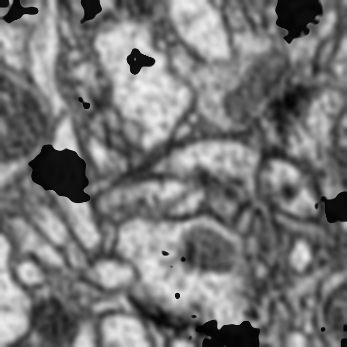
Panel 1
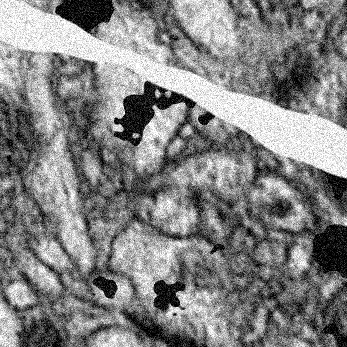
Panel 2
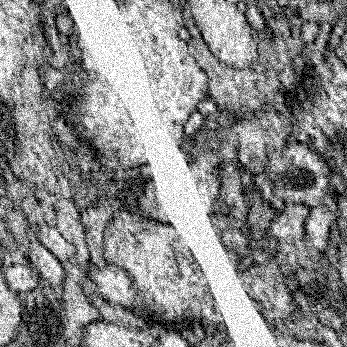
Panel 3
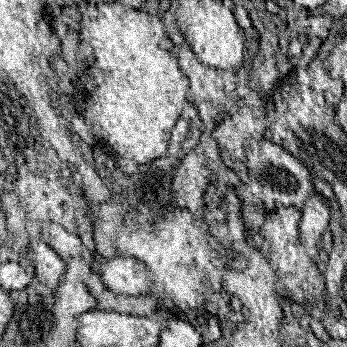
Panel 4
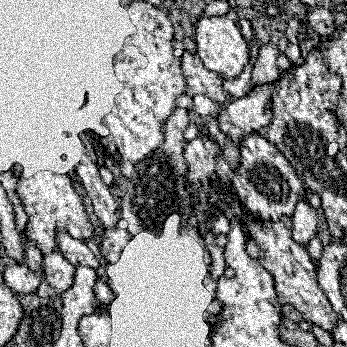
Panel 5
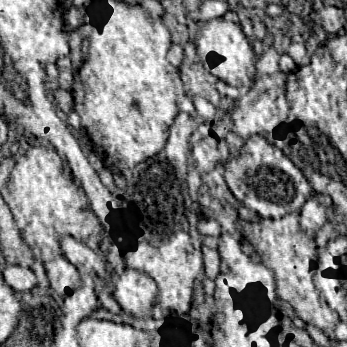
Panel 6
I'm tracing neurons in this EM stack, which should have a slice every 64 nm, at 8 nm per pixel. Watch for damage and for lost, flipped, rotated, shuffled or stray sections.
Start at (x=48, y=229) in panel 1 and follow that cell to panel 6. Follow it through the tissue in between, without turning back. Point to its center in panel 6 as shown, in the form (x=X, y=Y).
(x=87, y=261)

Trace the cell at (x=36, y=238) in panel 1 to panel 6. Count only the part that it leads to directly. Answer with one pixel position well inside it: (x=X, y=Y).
(x=64, y=278)

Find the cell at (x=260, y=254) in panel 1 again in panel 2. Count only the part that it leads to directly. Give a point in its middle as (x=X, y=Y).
(x=238, y=264)

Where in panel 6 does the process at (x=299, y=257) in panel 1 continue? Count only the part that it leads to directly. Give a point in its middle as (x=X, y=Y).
(x=314, y=214)

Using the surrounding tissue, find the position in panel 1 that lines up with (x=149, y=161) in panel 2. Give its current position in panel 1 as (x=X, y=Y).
(x=156, y=144)

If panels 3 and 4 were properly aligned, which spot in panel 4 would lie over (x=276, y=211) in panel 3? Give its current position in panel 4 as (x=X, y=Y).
(x=269, y=210)

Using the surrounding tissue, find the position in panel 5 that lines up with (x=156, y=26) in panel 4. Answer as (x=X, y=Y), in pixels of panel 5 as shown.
(x=162, y=21)

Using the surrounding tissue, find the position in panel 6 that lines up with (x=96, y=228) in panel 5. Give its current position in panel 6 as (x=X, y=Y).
(x=96, y=226)

